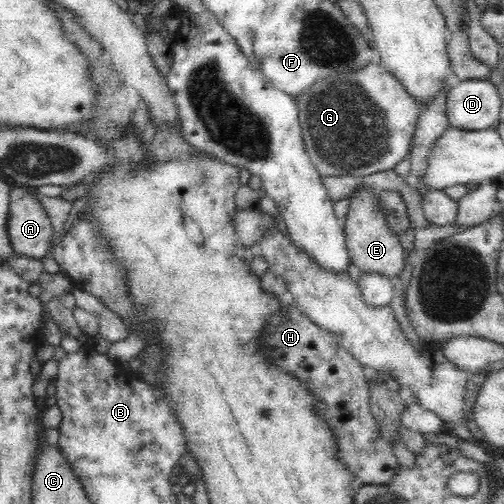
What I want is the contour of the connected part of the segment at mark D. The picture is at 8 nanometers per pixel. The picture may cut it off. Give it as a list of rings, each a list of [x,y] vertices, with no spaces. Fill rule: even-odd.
[[[487,78],[455,81],[446,98],[449,126],[480,130],[496,126],[499,120],[500,95]]]

